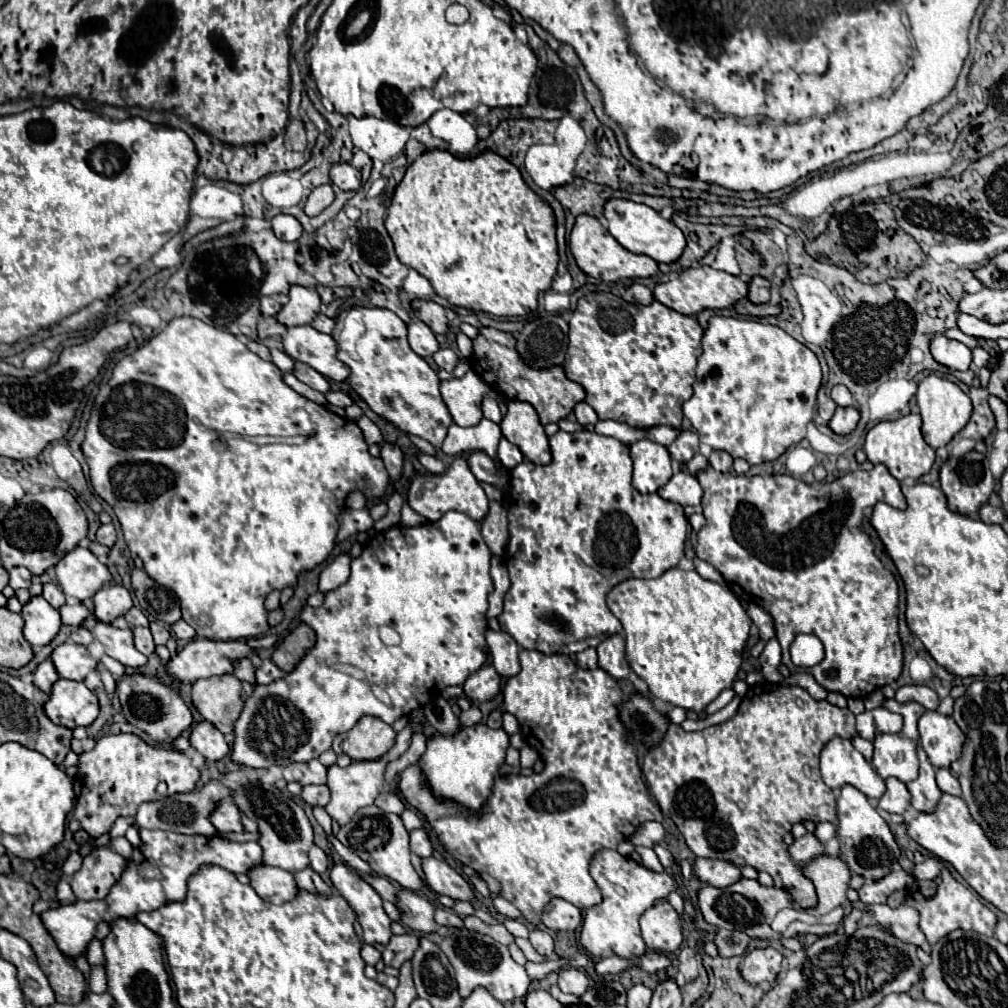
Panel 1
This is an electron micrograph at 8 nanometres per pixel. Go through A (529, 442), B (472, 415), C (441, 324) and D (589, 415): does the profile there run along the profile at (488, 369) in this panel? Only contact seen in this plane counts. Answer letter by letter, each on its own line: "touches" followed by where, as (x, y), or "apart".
A: touches (532, 407)
B: touches (482, 379)
C: apart
D: touches (575, 405)

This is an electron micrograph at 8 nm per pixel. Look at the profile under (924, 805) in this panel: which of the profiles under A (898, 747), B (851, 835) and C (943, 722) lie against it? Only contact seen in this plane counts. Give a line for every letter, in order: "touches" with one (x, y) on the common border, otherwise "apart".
A: touches (919, 764)
B: apart
C: touches (927, 756)

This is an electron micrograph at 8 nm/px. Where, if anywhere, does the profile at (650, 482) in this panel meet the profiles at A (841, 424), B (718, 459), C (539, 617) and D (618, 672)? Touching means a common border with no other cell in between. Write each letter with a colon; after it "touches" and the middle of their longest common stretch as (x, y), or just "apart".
A: apart
B: apart
C: touches (631, 477)
D: apart

